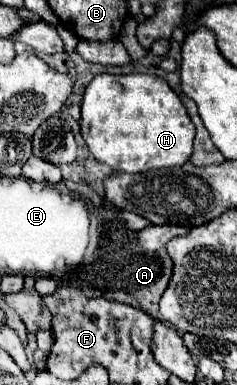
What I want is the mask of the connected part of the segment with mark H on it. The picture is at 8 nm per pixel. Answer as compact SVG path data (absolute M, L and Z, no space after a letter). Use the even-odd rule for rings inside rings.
M132 73L132 75L96 75L84 95L80 105L80 133L90 149L90 153L100 161L110 165L114 171L144 173L148 169L164 169L184 165L192 153L194 125L182 105L180 97L170 89L170 85L158 75Z

